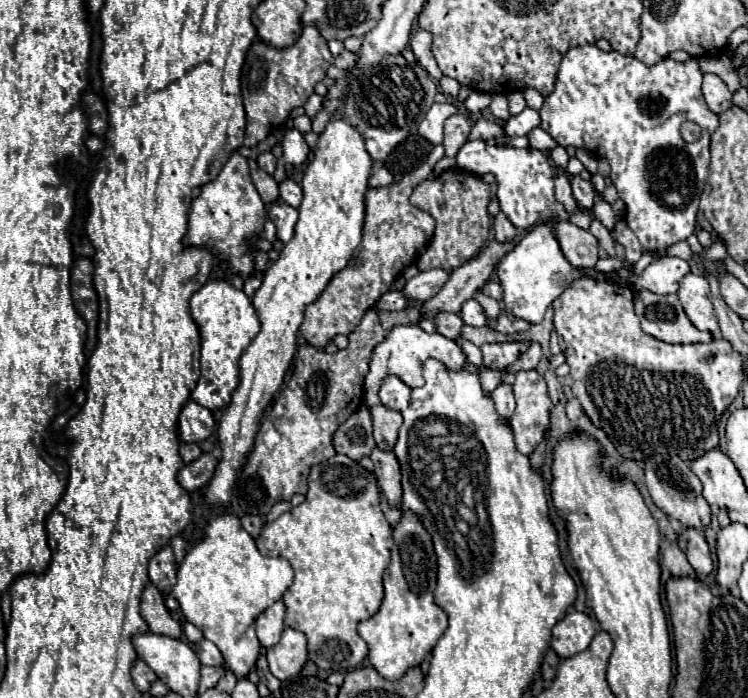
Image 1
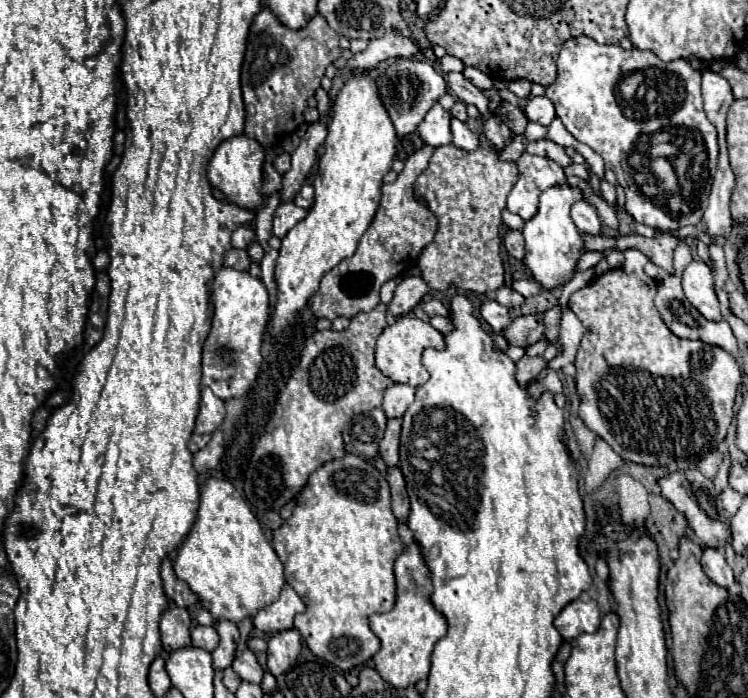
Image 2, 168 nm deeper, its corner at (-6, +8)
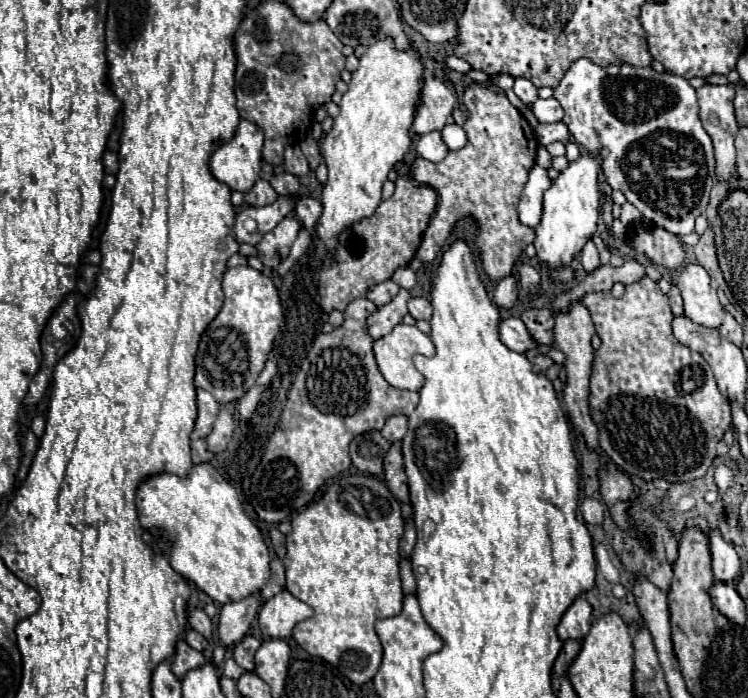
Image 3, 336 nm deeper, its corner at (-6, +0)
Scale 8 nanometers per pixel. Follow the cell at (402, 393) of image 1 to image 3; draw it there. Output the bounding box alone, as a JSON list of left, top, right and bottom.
[382,416,408,444]

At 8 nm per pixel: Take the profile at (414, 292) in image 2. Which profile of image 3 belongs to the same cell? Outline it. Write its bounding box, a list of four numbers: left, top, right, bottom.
[366,290,408,340]

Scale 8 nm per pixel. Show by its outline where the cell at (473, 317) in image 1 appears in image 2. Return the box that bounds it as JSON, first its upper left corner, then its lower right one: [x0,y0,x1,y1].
[480,300,510,330]

